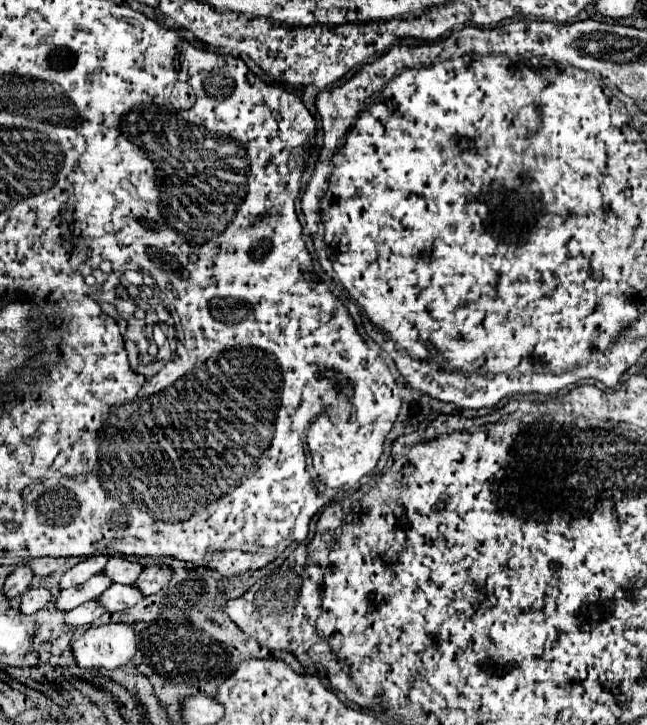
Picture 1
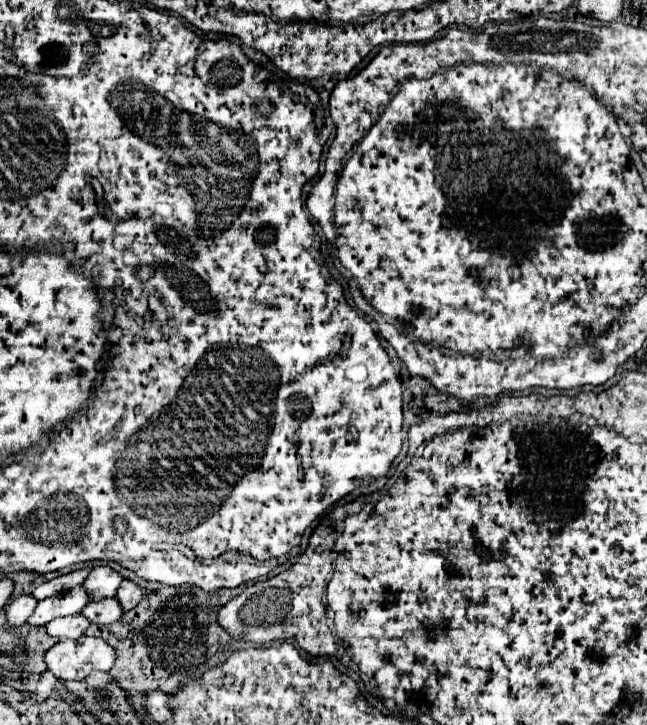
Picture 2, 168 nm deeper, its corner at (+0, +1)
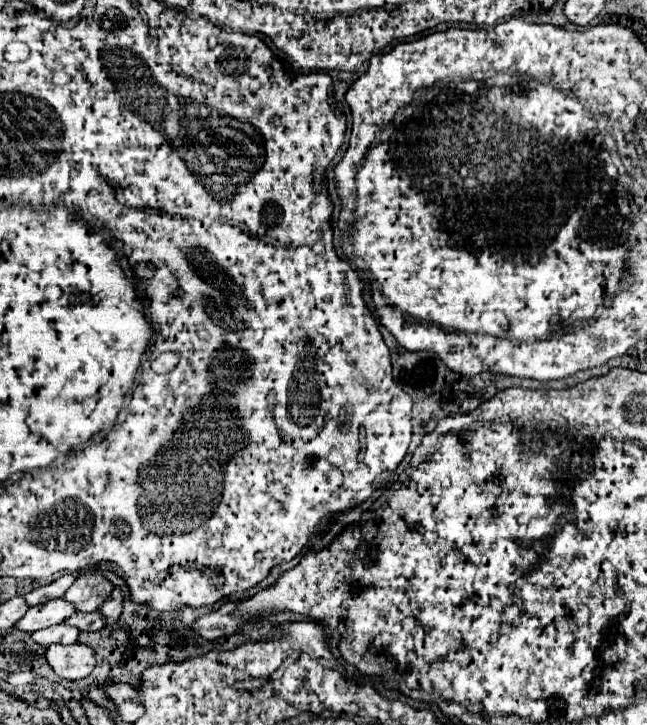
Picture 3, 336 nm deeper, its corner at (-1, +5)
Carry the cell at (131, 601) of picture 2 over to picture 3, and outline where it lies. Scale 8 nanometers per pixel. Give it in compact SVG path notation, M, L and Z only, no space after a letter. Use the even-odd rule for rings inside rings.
M115 588L109 596L107 602L103 602L103 606L99 608L99 612L103 614L105 618L105 626L111 626L119 620L121 616L121 608L123 608L123 592L119 588Z

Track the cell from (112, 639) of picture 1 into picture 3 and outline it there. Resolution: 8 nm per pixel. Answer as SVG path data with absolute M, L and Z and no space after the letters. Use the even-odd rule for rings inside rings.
M51 644L45 650L45 658L55 674L65 680L83 680L95 668L95 652L85 644Z

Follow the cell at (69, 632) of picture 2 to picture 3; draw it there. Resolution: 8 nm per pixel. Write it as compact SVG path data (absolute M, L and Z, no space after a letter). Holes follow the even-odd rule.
M65 622L37 630L37 632L31 634L33 642L37 642L43 648L47 648L51 644L73 644L77 640L77 636L79 636L79 630L73 628L73 626L67 626Z

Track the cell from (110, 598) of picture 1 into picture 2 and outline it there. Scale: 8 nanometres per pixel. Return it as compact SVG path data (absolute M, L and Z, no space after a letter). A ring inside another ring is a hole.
M104 598L98 602L88 602L88 606L82 610L86 618L94 624L112 624L122 616L122 606L118 598Z

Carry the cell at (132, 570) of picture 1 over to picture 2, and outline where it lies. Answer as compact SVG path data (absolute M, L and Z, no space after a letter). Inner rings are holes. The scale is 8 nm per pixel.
M96 566L82 586L90 594L90 600L100 600L106 596L114 596L122 580L124 580L124 576L120 572L108 568L108 566Z

